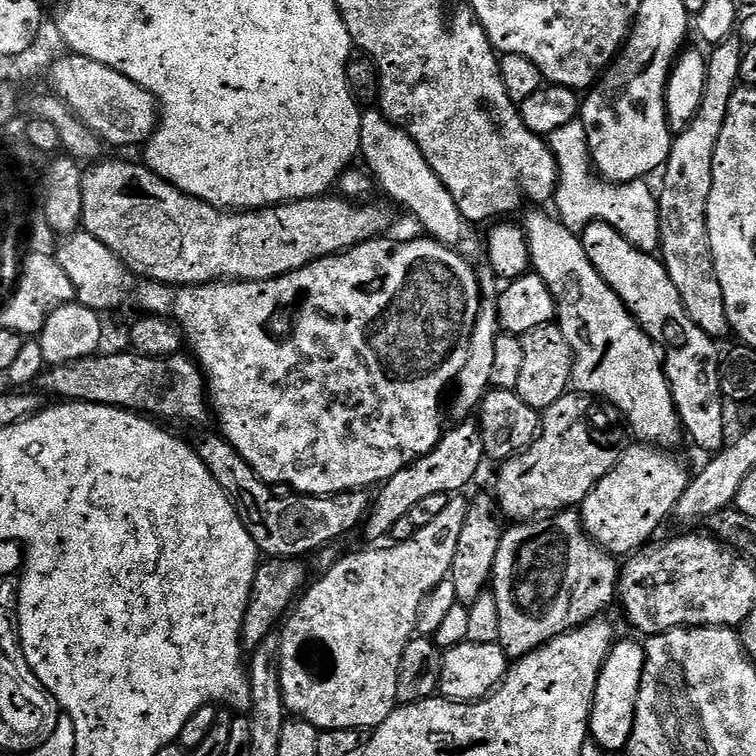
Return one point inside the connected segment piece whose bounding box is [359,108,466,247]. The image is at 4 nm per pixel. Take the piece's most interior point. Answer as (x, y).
(393, 159)

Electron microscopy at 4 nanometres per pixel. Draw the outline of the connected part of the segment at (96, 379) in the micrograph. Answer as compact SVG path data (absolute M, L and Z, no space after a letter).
M131 350L104 355L87 356L78 362L49 367L41 375L39 387L49 397L56 396L52 398L64 402L75 402L79 396L84 396L86 404L126 408L129 412L151 414L156 418L165 416L168 420L200 420L210 412L204 374L191 355L146 358Z

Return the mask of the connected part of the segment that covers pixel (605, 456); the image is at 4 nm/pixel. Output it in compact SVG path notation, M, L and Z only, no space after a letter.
M580 394L558 398L554 406L543 409L538 435L524 451L507 457L496 480L495 503L505 521L523 522L545 514L575 509L594 490L594 486L620 461L622 444L588 425L589 401Z

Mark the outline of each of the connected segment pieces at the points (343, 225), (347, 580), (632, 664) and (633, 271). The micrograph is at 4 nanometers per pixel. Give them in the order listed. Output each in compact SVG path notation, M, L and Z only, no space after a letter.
M101 159L93 163L87 169L82 178L82 228L89 232L102 246L106 246L118 259L128 267L129 273L136 272L148 282L158 284L171 284L173 286L195 286L198 284L215 284L218 280L273 280L279 276L285 276L287 272L293 272L299 268L305 268L315 260L324 256L334 256L338 252L346 252L358 244L365 244L367 240L374 240L385 235L384 232L392 224L392 212L384 204L368 204L372 202L353 202L339 195L325 194L312 196L309 200L292 200L288 204L273 204L259 210L225 210L216 208L213 204L198 199L196 196L188 196L182 190L178 190L172 184L167 184L157 172L152 172L143 163L131 164L128 160Z
M460 494L453 495L449 499L446 510L430 522L430 526L418 528L409 541L401 544L393 543L390 548L384 546L372 546L369 552L352 552L349 556L341 555L331 568L323 573L321 580L313 579L310 587L297 599L290 615L283 621L279 629L280 637L280 677L282 678L282 694L289 713L293 717L310 722L317 730L330 728L358 728L361 730L375 730L391 712L398 707L396 695L398 694L398 666L402 662L402 650L414 638L416 632L416 619L420 617L420 607L424 605L424 599L438 586L438 582L449 579L454 554L458 545L458 538L461 537L463 524L466 522L469 501Z
M617 639L600 671L596 697L592 703L592 718L588 721L591 743L605 748L609 754L623 753L630 742L643 673L644 644L636 640Z
M601 220L587 224L582 233L582 239L586 254L598 270L598 274L602 274L602 278L611 286L614 294L618 294L618 298L622 298L624 305L632 312L633 318L640 323L642 330L646 330L648 337L660 349L664 361L664 373L672 391L676 413L680 416L687 439L689 436L702 451L708 452L707 454L719 452L726 444L726 439L724 440L726 401L720 392L721 357L718 352L716 356L717 341L702 330L698 330L698 326L694 326L694 322L690 322L690 318L686 314L686 306L682 306L678 286L674 286L674 282L670 282L670 274L664 268L663 259L657 258L653 253L633 248L630 242L626 242L626 238L622 238L622 234L618 234L618 230L614 230L614 226Z

